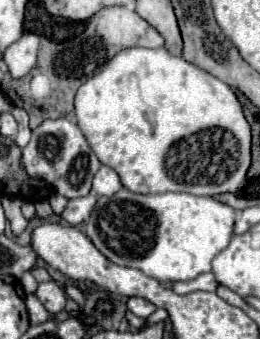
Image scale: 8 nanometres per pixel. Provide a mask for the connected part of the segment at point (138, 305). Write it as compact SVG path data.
M130 298L126 306L128 306L128 310L130 310L132 314L136 314L138 318L148 318L148 316L156 310L156 306L150 306L150 302L146 302L144 298Z

